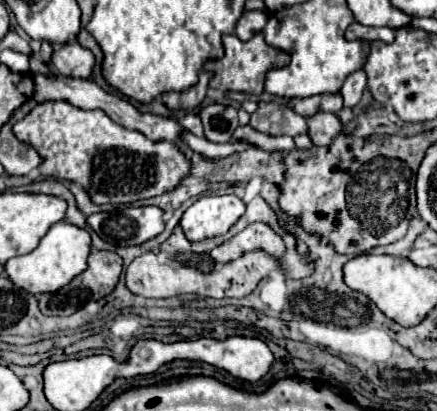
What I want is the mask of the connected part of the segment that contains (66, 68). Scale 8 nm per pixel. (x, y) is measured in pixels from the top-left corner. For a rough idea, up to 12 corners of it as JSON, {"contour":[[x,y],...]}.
{"contour":[[77,41],[55,47],[51,63],[65,77],[93,77],[95,55]]}

